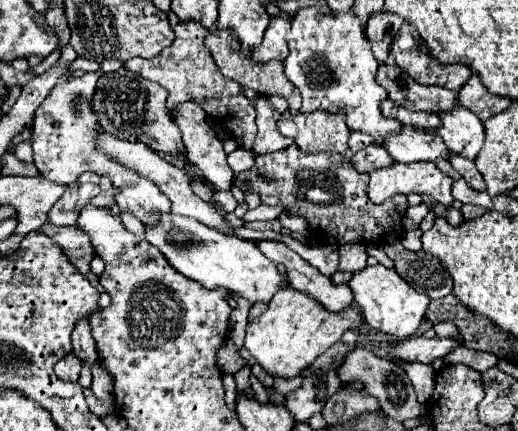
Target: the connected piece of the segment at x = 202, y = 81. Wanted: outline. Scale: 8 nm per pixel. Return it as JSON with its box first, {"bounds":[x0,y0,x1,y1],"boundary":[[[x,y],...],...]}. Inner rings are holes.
{"bounds":[125,20,255,122],"boundary":[[[187,20],[187,24],[179,22],[175,26],[175,42],[169,48],[165,48],[159,56],[151,60],[133,58],[125,66],[147,80],[161,84],[169,92],[169,98],[167,98],[169,110],[177,106],[177,102],[193,100],[193,102],[199,102],[207,112],[207,116],[213,116],[217,122],[255,122],[253,104],[243,96],[241,86],[235,80],[227,80],[219,72],[217,64],[213,62],[209,50],[203,44],[205,36],[207,36],[207,28],[203,28],[203,24],[195,20],[191,22]]]}

